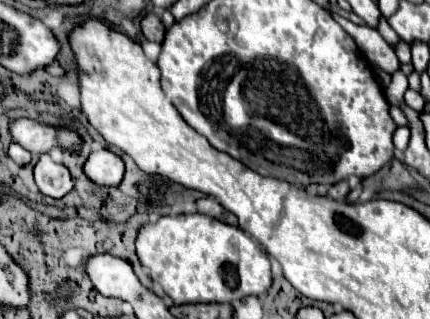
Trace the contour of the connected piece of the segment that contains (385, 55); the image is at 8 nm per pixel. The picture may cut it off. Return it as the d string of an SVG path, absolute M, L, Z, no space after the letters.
M334 16L334 18L354 38L354 42L358 44L362 54L370 60L370 64L378 64L378 68L388 72L388 74L398 70L400 64L398 64L396 52L386 44L386 40L374 28L370 28L370 26L356 26L350 20L344 20L340 16Z

